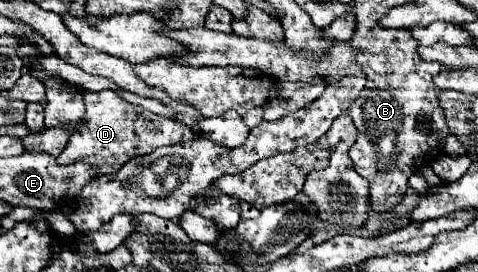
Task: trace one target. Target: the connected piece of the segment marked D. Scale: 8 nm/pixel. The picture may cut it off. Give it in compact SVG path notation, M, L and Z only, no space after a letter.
M86 91L84 103L86 103L86 115L82 119L84 123L80 123L78 131L70 137L66 149L56 159L60 165L70 165L78 161L88 163L94 167L92 175L96 177L118 171L118 167L128 163L132 157L146 155L158 147L194 139L194 133L184 123L158 117L144 107L124 101L114 91L98 91L98 93Z

